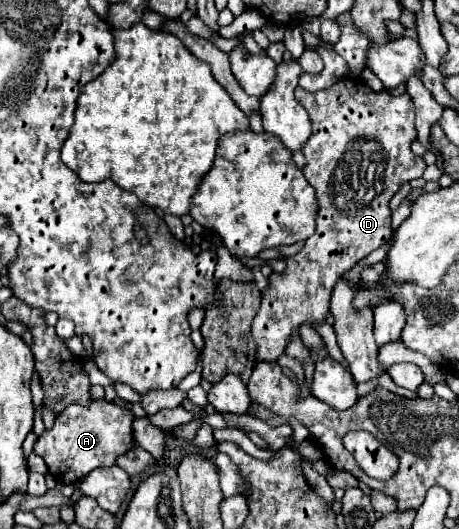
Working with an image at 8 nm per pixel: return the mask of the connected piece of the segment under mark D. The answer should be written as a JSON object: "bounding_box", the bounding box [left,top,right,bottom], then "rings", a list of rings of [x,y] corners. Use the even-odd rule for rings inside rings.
{"bounding_box":[252,78,426,362],"rings":[[[340,78],[334,86],[320,92],[306,92],[300,86],[296,88],[298,102],[306,108],[312,120],[312,138],[304,144],[302,152],[306,156],[306,168],[302,170],[310,186],[318,196],[318,228],[310,240],[304,242],[304,248],[284,258],[286,270],[282,274],[272,272],[268,276],[268,286],[262,290],[262,302],[258,314],[252,322],[252,336],[258,348],[258,360],[274,362],[286,348],[290,336],[298,330],[302,322],[324,322],[330,308],[330,294],[334,284],[340,280],[342,272],[350,270],[358,260],[368,256],[372,250],[392,238],[392,222],[388,202],[400,190],[402,184],[420,178],[426,164],[420,156],[414,156],[410,142],[416,138],[414,130],[414,102],[408,94],[392,96],[388,92],[372,92],[358,78]],[[380,148],[384,154],[384,172],[380,178]]]}

